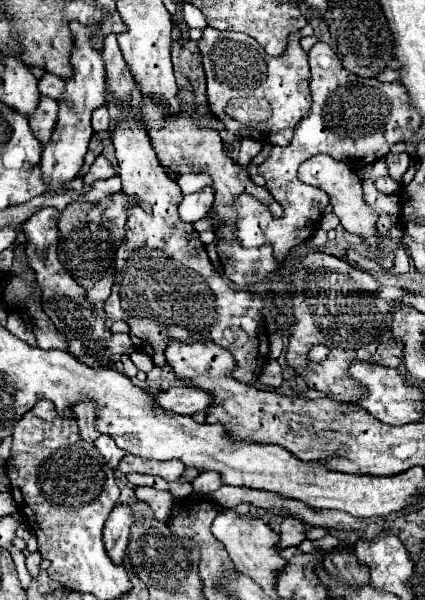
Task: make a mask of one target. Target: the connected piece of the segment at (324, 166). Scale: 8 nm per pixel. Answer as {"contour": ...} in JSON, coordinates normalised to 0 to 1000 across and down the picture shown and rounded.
{"contour":[[[746,258],[718,272],[708,272],[708,278],[701,282],[704,302],[722,305],[722,308],[736,308],[736,312],[751,312],[760,318],[769,318],[774,332],[779,332],[779,342],[784,342],[784,355],[798,362],[802,375],[812,385],[831,388],[831,392],[845,392],[854,395],[859,408],[868,412],[868,418],[878,418],[882,425],[901,422],[901,418],[887,418],[896,415],[896,392],[887,388],[887,355],[854,335],[854,318],[849,318],[849,298],[840,295],[840,288],[831,288],[812,272],[802,268],[788,268],[784,262],[774,258]]]}

